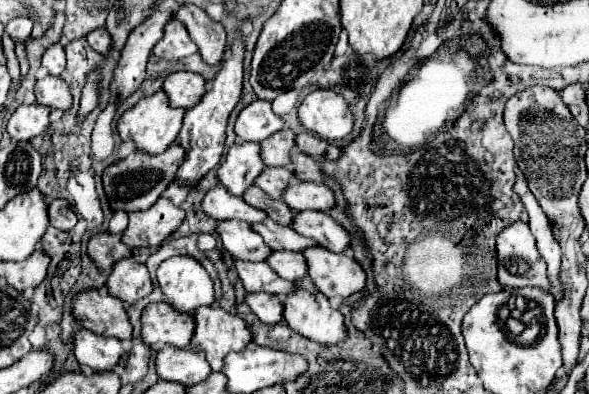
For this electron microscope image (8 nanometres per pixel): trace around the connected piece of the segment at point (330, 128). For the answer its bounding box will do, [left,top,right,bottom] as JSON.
[299,89,353,141]

